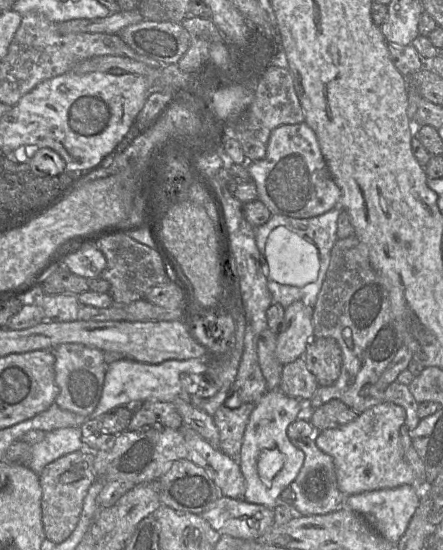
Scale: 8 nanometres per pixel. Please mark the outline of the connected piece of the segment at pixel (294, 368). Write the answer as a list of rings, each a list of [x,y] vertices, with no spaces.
[[[304,358],[283,365],[279,390],[297,399],[311,399],[319,384],[309,371]]]

